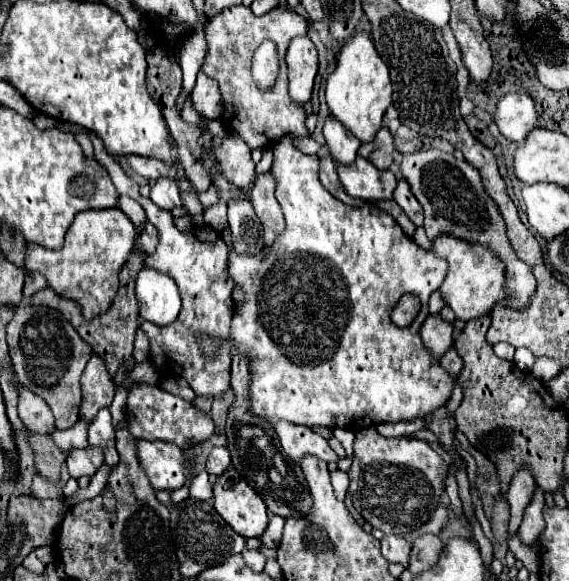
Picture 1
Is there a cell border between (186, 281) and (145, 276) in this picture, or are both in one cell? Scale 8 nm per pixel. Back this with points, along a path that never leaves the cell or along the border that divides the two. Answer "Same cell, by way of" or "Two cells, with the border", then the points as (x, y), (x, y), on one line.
Two cells, with the border (175, 320), (179, 316), (182, 307), (182, 299), (177, 284), (165, 273), (146, 266)

